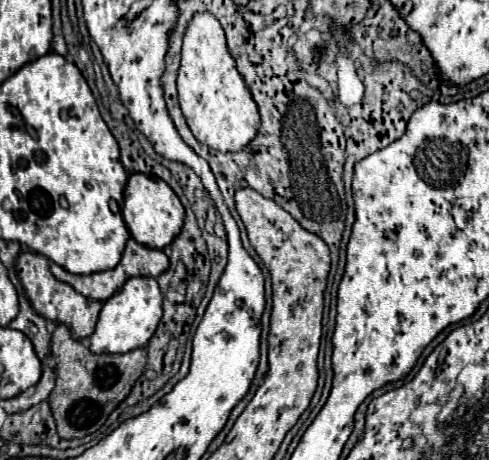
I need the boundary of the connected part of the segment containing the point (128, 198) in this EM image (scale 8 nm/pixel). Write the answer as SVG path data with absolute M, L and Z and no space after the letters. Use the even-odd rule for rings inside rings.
M134 172L128 178L128 184L124 188L124 206L122 206L124 222L132 234L134 240L148 248L166 248L180 232L184 224L184 206L174 194L174 190L164 184L164 180L156 180L154 176L144 176L140 172Z

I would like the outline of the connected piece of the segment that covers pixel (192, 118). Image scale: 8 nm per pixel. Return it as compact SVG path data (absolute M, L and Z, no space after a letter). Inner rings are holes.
M194 14L184 34L182 66L178 72L178 96L184 118L198 142L216 148L220 152L240 152L246 148L260 128L260 112L244 76L236 68L236 60L230 56L226 36L220 22L208 14Z

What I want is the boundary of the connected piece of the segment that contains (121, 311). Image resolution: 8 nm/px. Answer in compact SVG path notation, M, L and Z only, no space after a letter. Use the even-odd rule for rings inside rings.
M132 276L124 282L124 286L116 294L112 294L102 304L98 324L90 336L90 350L96 354L100 352L124 354L134 348L142 348L152 338L160 318L162 318L162 292L158 288L156 278Z

